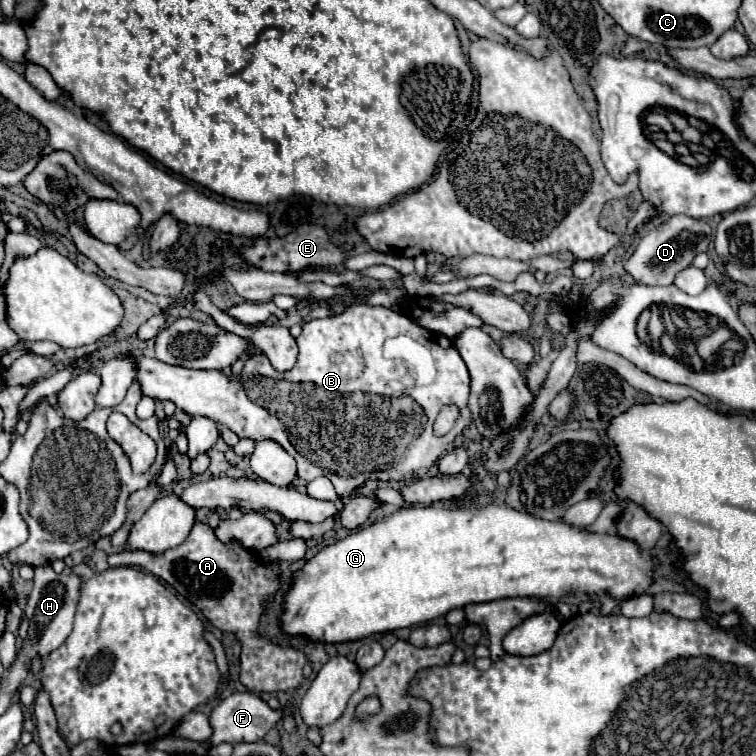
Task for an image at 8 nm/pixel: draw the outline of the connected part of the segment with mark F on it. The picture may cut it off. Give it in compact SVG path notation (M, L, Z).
M243 691L243 693L233 693L227 699L223 699L211 713L209 713L209 723L213 727L213 735L207 739L211 747L219 743L251 743L251 741L261 741L271 727L281 719L281 711L271 709L259 695Z

